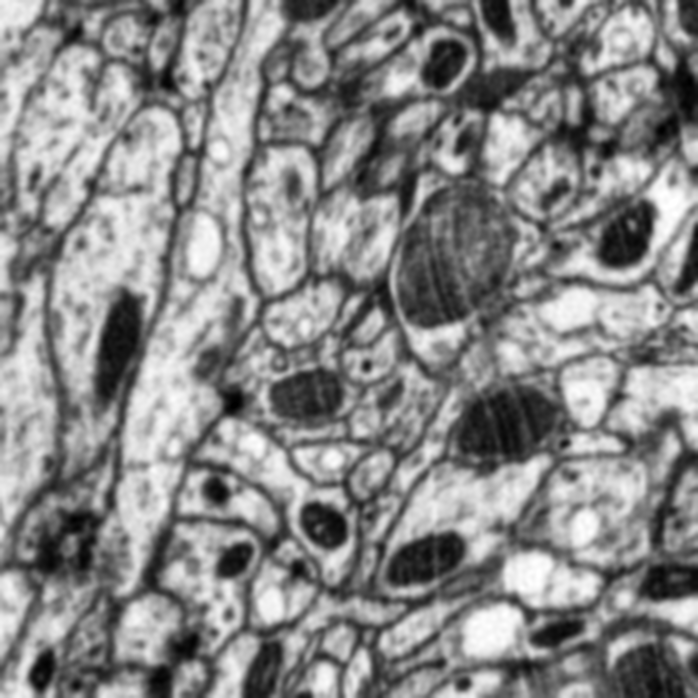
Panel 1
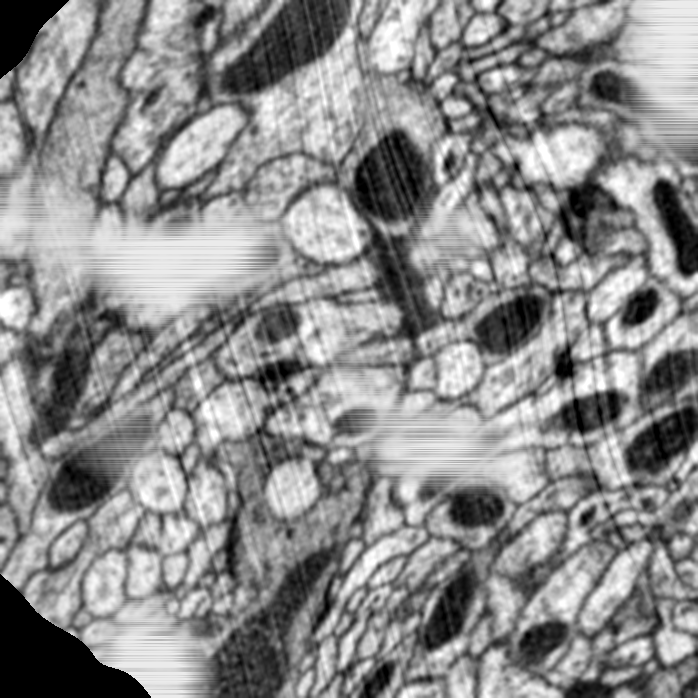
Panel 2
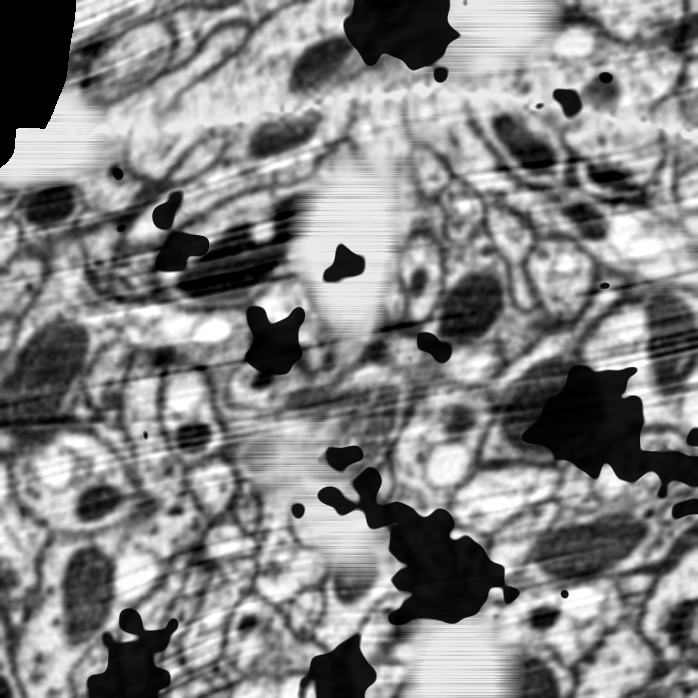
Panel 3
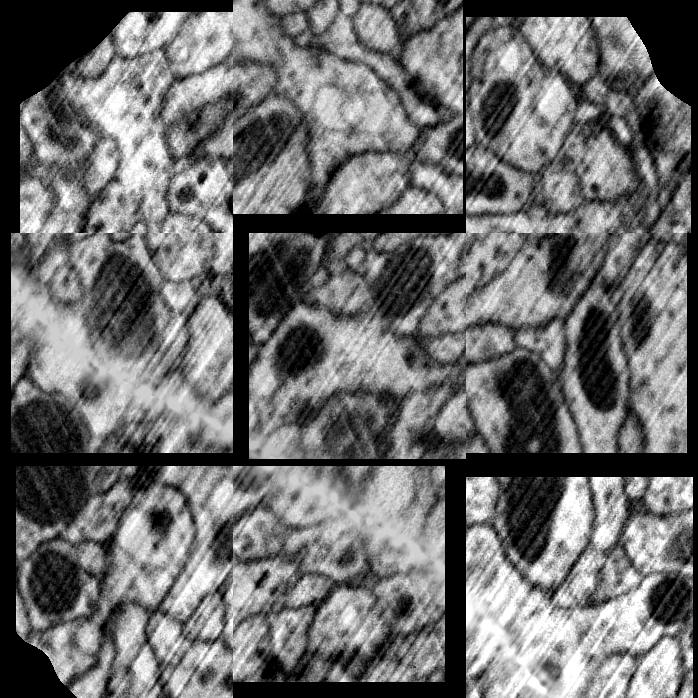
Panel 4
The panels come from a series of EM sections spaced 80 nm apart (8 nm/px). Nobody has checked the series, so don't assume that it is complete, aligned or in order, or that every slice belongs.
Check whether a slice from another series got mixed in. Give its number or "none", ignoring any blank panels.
2

